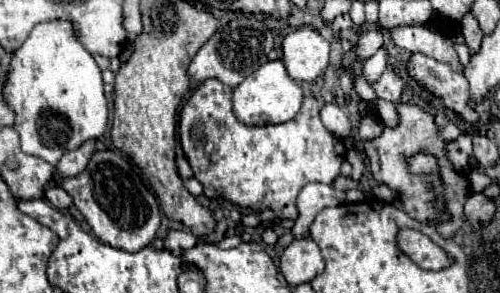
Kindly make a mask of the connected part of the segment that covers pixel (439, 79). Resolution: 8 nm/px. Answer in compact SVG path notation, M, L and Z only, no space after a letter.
M413 54L407 68L409 74L427 86L435 96L441 96L449 110L457 112L471 124L479 124L479 114L469 100L469 82L463 74L453 72L447 64L425 54Z

